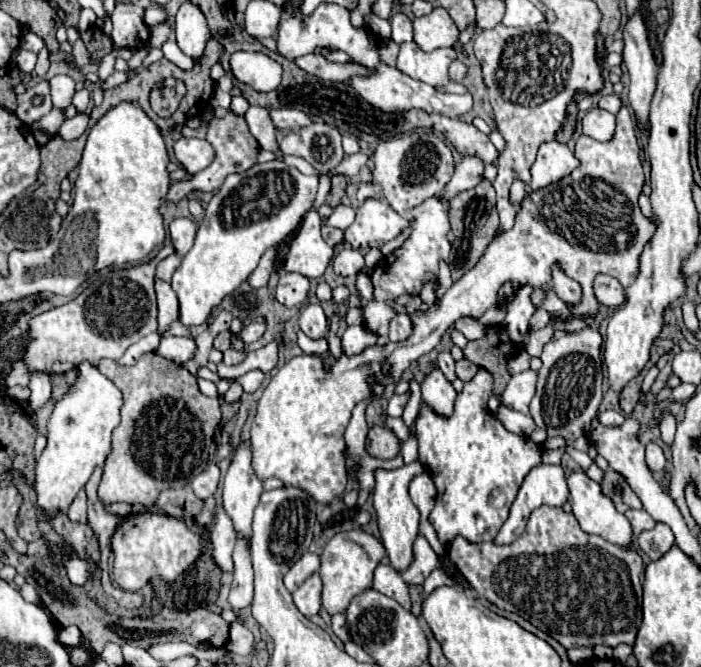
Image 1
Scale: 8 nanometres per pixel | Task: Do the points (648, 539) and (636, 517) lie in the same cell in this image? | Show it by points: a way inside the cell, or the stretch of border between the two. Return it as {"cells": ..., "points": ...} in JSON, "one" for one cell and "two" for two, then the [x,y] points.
{"cells":"two","points":[[636,540],[637,536],[643,530],[651,530],[651,528],[654,528],[656,522]]}

